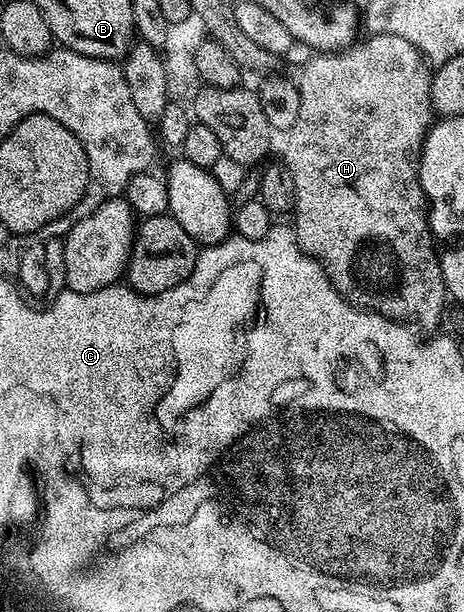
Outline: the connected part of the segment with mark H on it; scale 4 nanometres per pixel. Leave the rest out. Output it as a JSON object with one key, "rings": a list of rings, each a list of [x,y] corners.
{"rings":[[[370,34],[342,52],[323,52],[311,57],[303,66],[302,73],[296,76],[300,94],[300,114],[296,114],[296,122],[285,133],[286,149],[281,156],[292,174],[292,182],[296,182],[292,227],[298,244],[313,260],[322,263],[322,269],[326,271],[338,293],[351,304],[368,308],[371,312],[379,312],[382,316],[394,320],[409,322],[419,329],[434,328],[442,320],[442,311],[445,310],[446,304],[448,305],[448,293],[442,277],[440,252],[430,231],[428,201],[418,181],[418,157],[422,154],[422,142],[432,123],[430,107],[432,69],[420,54],[420,50],[416,50],[416,46],[408,42],[408,38],[400,38],[396,34]]]}

